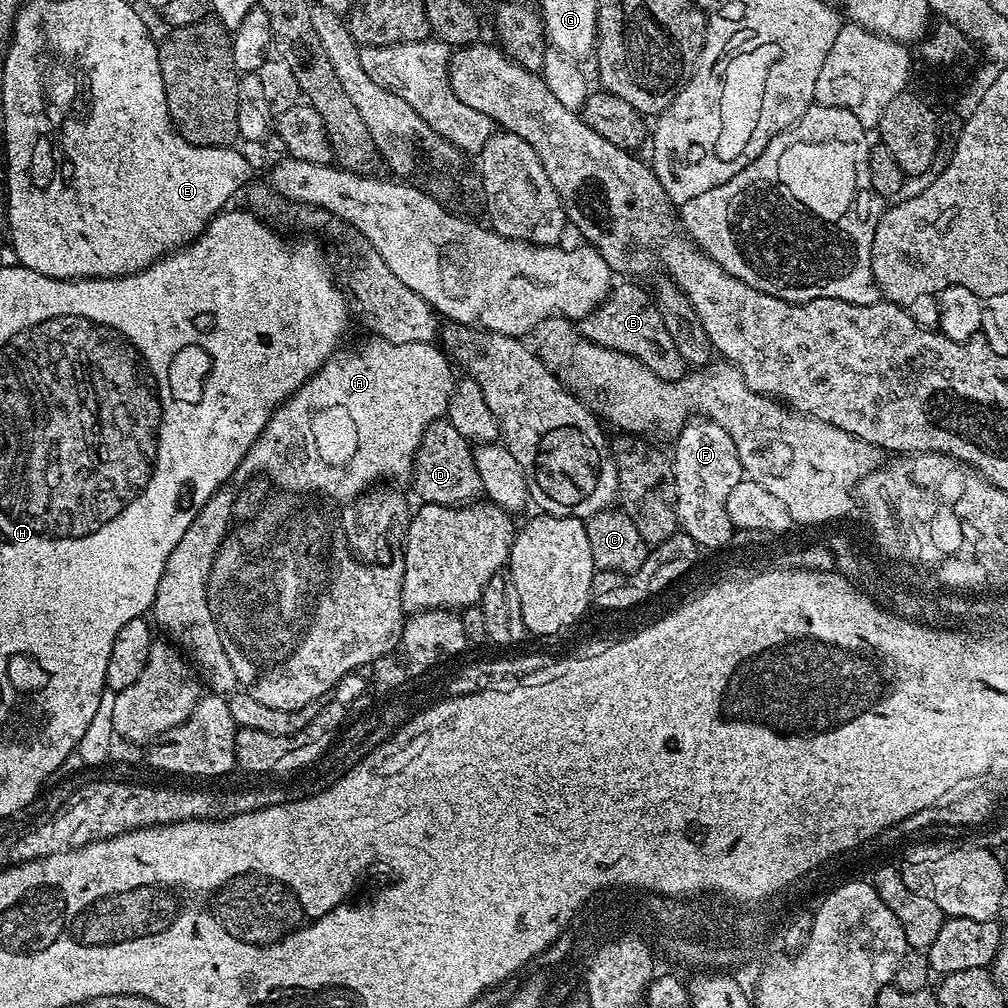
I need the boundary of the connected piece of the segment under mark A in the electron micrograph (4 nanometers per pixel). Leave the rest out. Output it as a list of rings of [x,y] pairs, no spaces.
[[[379,338],[371,339],[357,350],[356,356],[340,356],[341,354],[329,356],[328,361],[313,376],[310,376],[294,395],[289,396],[283,404],[277,407],[272,417],[266,422],[266,426],[258,434],[258,438],[247,449],[248,464],[244,464],[244,469],[248,468],[246,476],[248,476],[248,472],[258,474],[260,472],[258,468],[264,468],[266,474],[276,476],[276,480],[280,480],[280,484],[284,484],[284,488],[320,488],[320,492],[332,492],[332,496],[348,496],[355,501],[361,494],[367,493],[377,482],[392,482],[388,480],[400,480],[403,476],[405,479],[411,473],[412,458],[422,442],[422,434],[426,434],[428,427],[434,421],[441,419],[448,411],[450,394],[454,390],[454,375],[452,376],[452,368],[448,365],[449,357],[447,355],[444,357],[436,349],[435,343],[402,342],[395,344]]]

